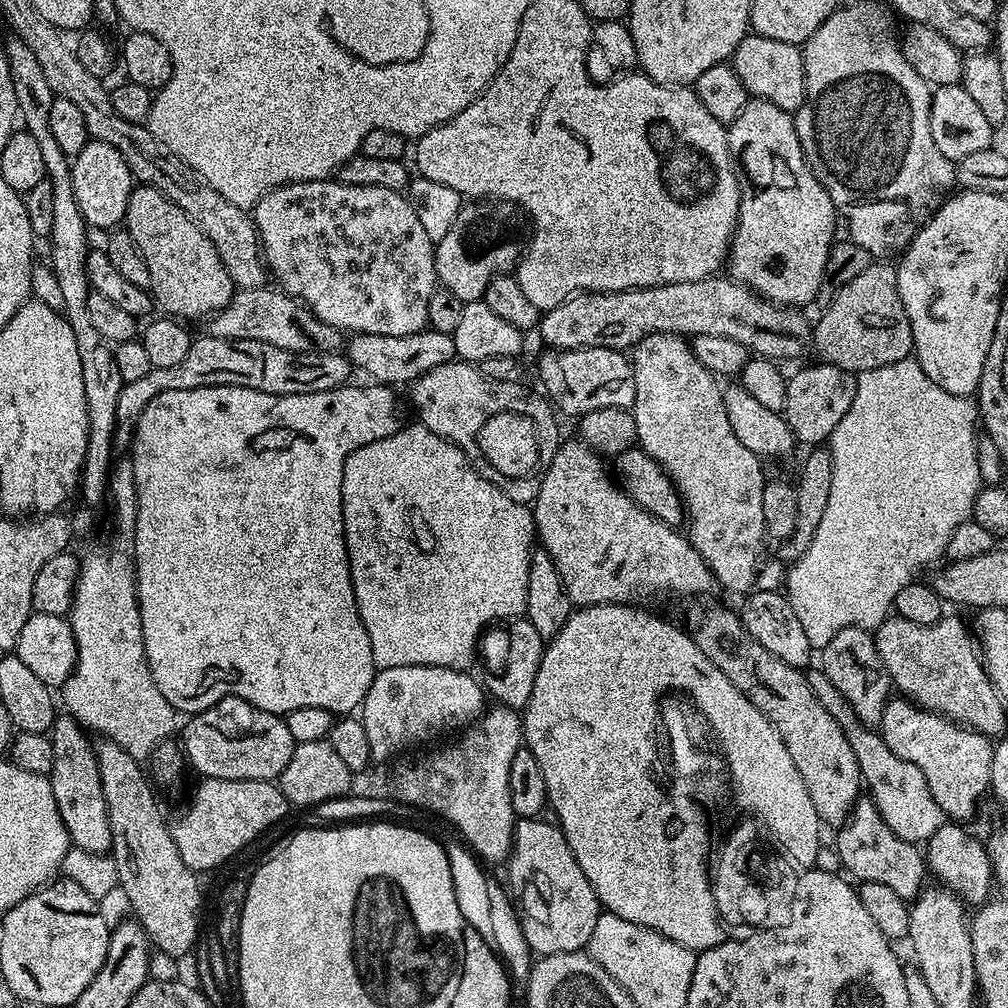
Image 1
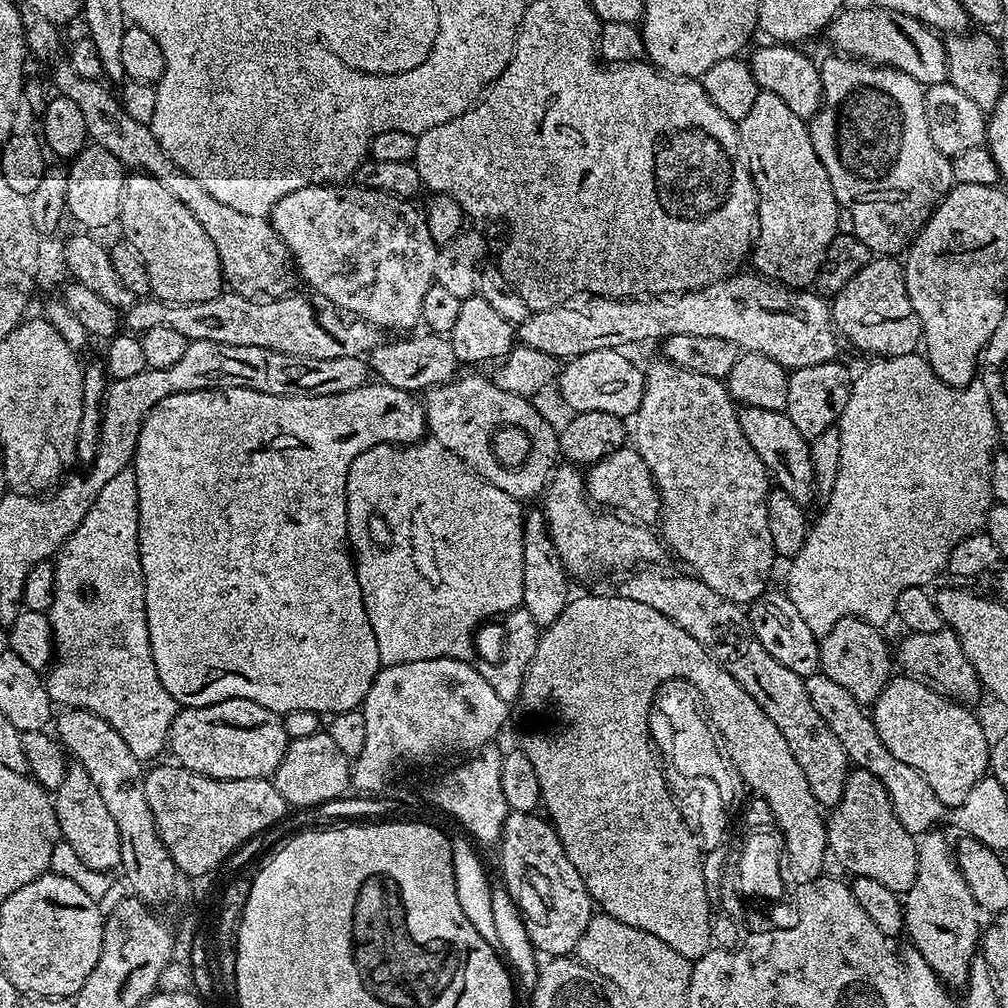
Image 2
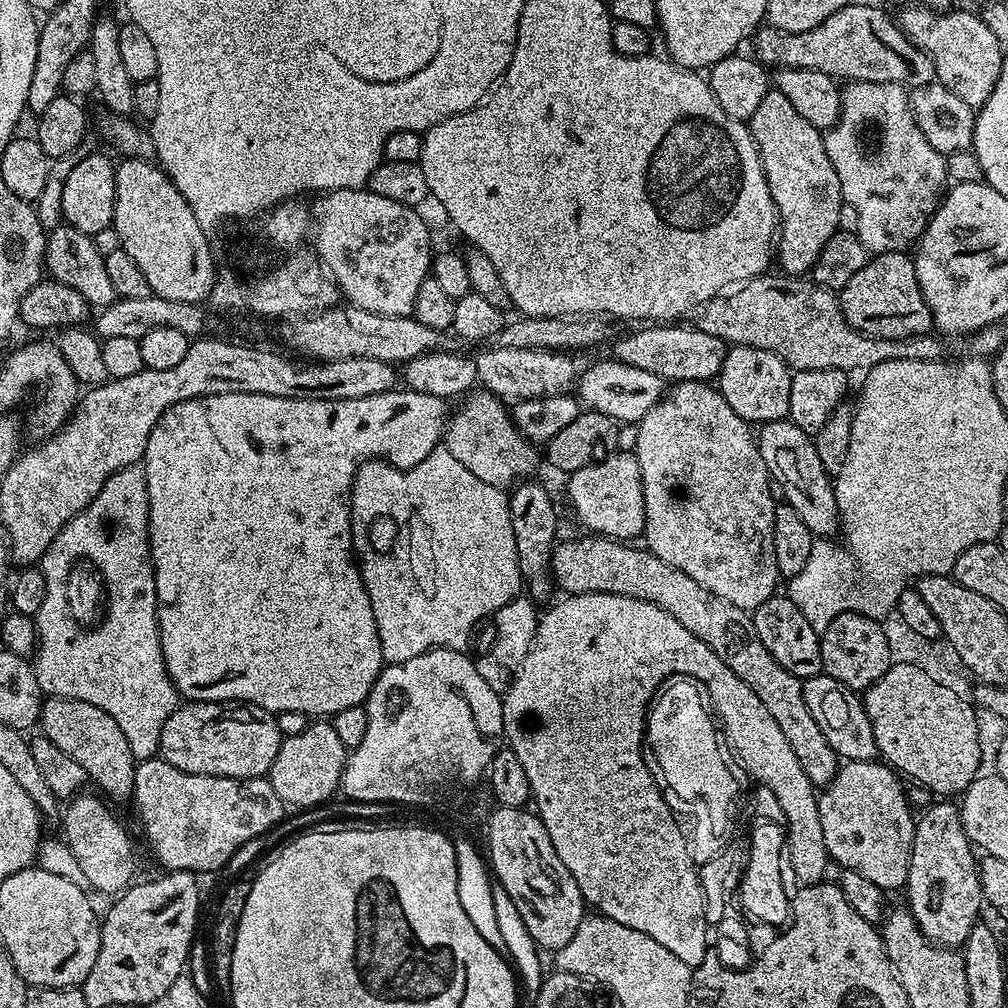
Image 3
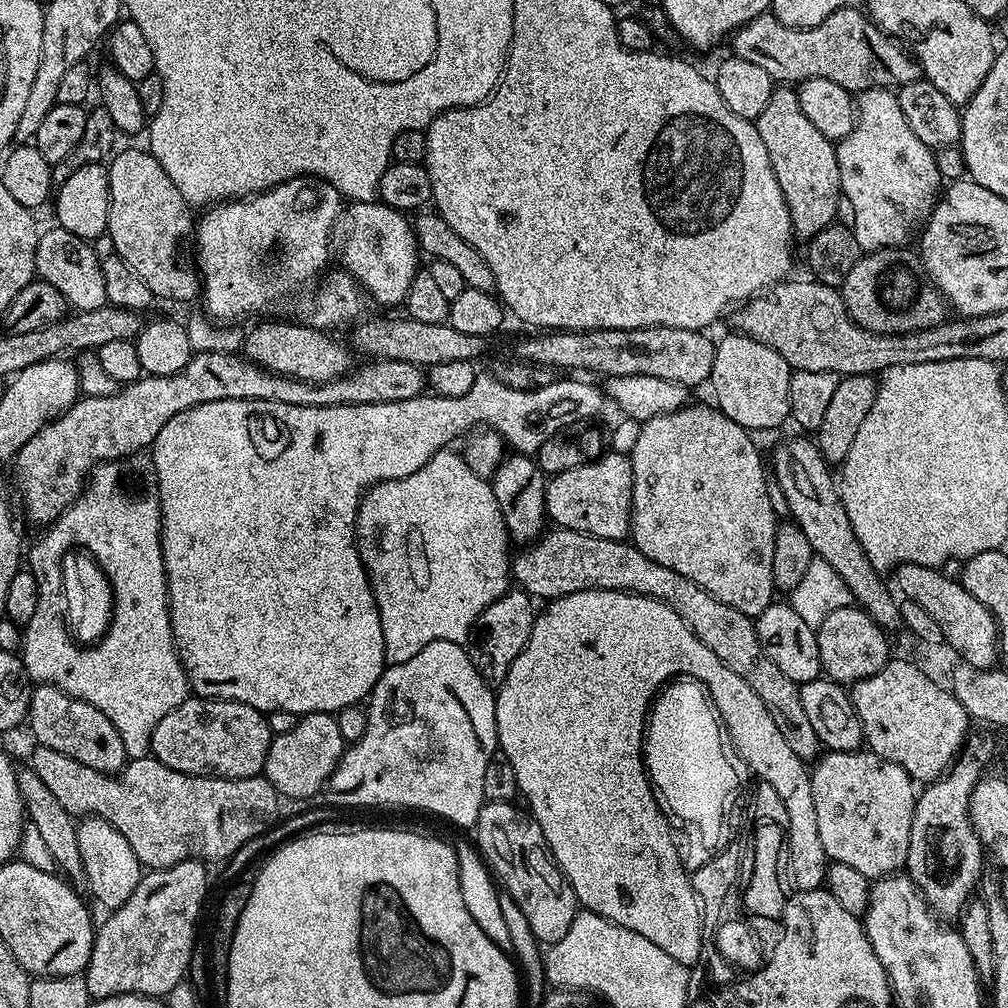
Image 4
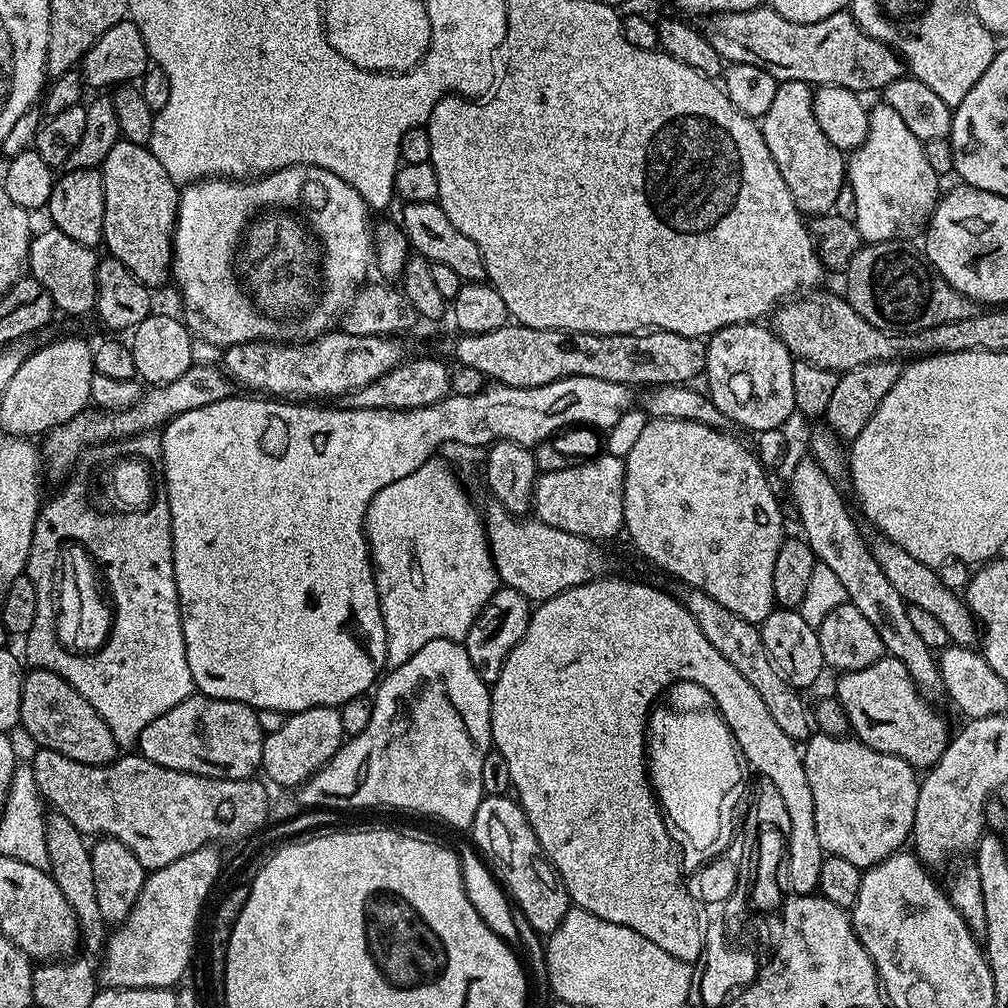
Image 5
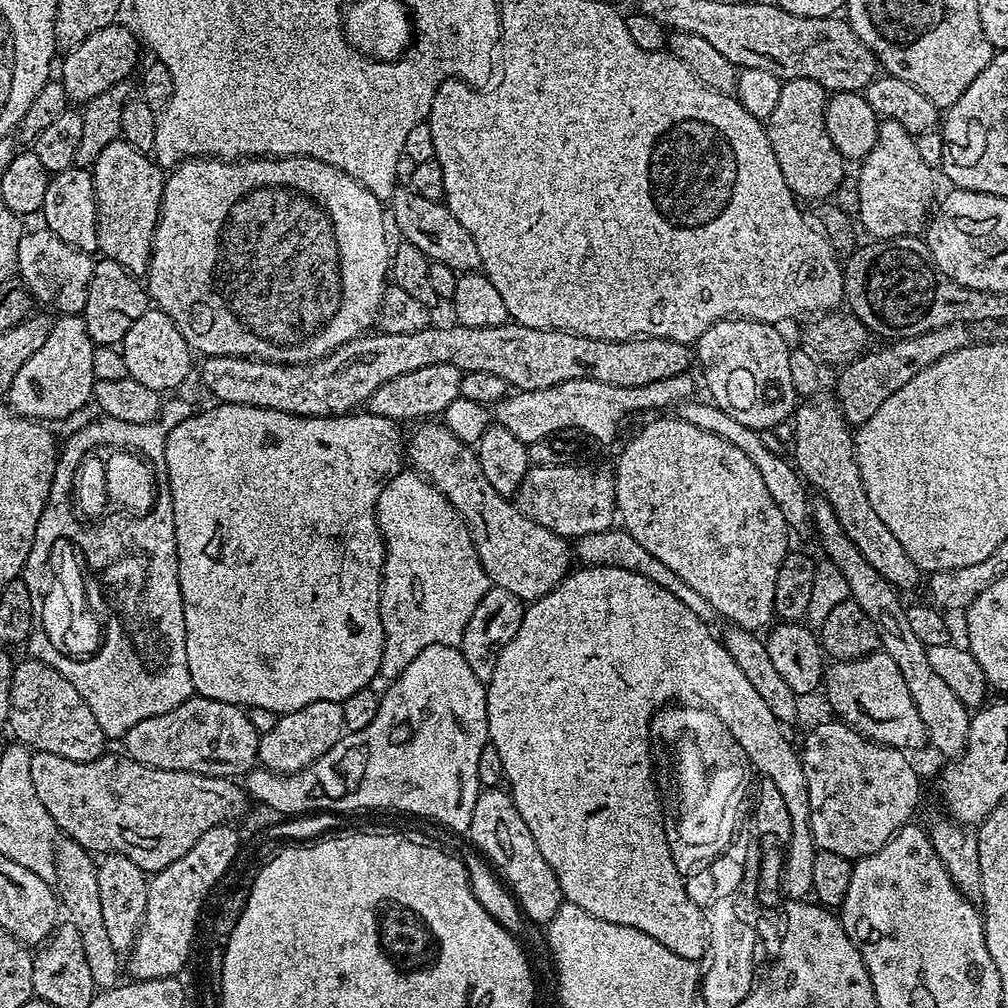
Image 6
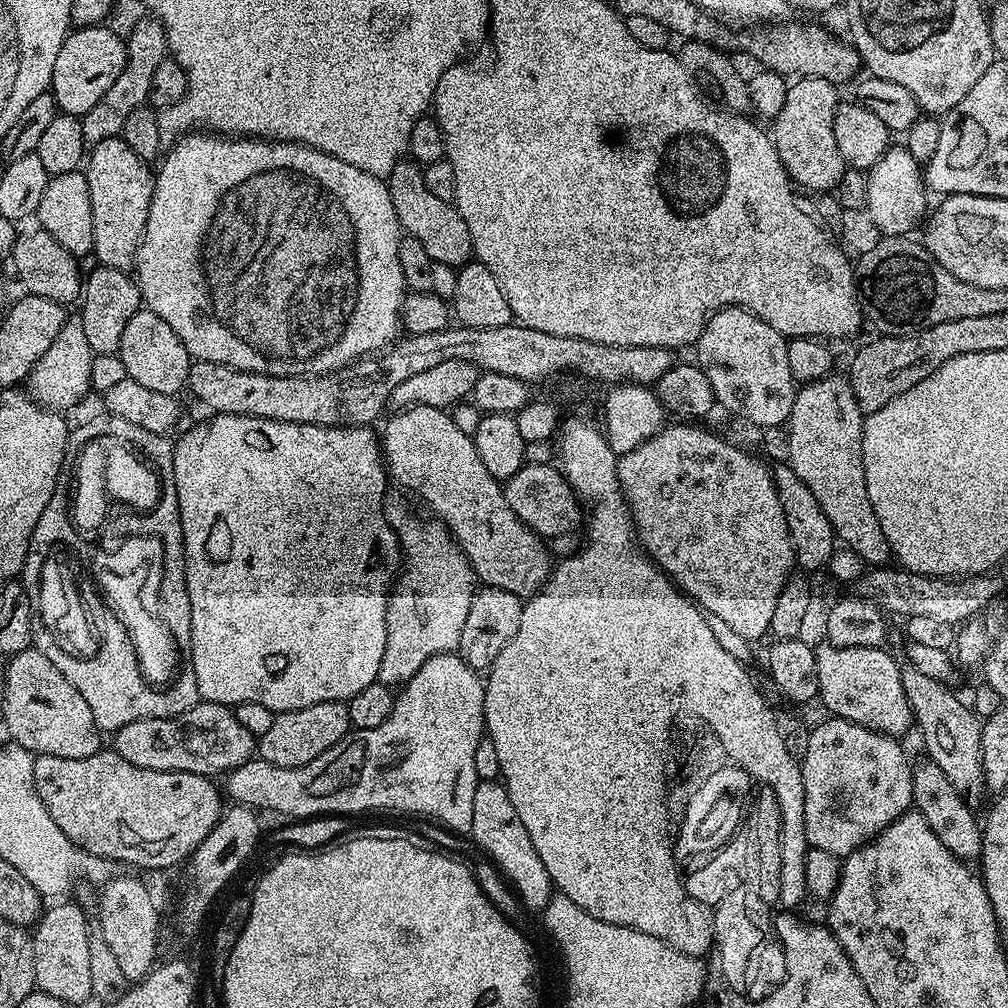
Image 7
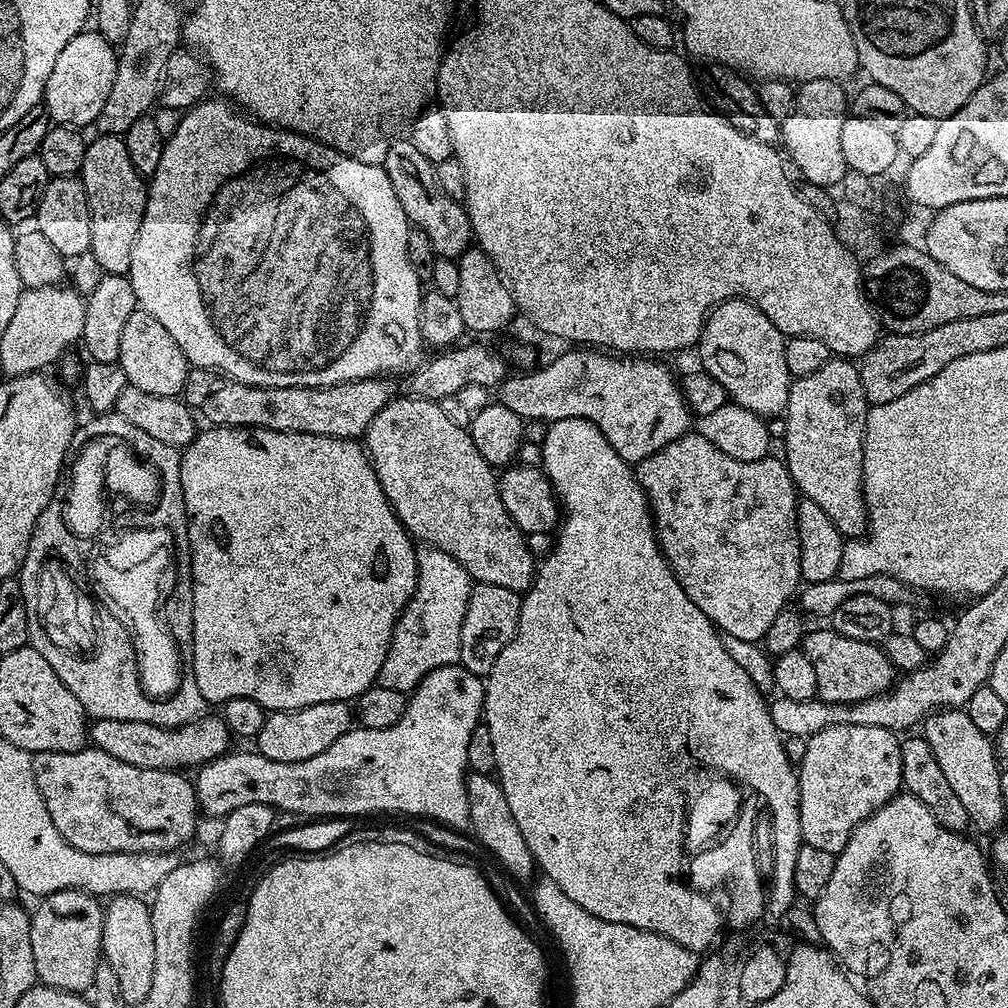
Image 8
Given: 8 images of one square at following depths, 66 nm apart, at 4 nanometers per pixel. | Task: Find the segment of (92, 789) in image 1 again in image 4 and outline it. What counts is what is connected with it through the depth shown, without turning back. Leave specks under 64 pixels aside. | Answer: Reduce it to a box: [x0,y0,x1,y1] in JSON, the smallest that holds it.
[77,816,142,910]

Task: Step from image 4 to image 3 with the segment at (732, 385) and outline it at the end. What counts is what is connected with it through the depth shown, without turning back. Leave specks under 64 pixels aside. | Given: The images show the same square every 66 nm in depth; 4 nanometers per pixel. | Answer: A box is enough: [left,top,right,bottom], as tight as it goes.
[718,344,792,426]

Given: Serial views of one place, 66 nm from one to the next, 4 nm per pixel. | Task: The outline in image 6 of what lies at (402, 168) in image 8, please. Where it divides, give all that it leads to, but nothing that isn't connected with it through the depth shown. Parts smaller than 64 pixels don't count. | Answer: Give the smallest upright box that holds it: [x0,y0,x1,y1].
[390,186,480,274]

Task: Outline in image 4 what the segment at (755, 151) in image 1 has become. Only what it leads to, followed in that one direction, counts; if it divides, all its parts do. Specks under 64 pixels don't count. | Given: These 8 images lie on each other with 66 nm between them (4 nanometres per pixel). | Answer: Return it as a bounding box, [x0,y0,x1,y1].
[754,86,842,238]

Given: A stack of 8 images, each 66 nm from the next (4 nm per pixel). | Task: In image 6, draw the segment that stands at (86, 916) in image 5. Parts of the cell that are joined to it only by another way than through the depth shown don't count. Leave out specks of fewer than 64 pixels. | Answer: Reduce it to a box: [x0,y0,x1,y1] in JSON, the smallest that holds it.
[54,838,122,989]

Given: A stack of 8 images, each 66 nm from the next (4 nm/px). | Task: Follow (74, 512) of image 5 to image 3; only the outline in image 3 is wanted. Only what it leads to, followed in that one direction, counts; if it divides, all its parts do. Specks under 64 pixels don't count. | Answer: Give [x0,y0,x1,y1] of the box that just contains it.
[34,464,178,738]

